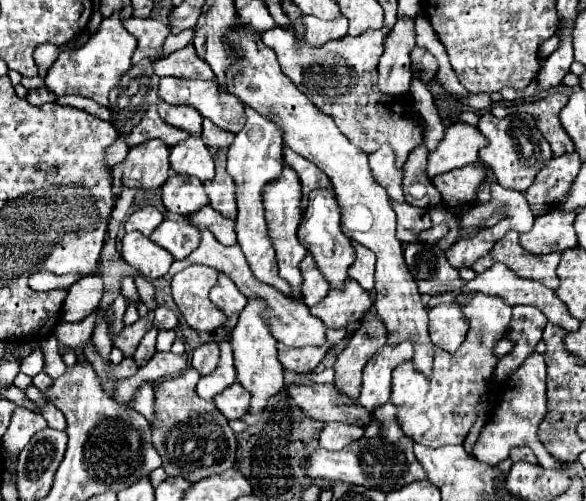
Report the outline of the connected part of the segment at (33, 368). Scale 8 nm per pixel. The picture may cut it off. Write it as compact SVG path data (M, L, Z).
M33 347L33 351L21 359L21 371L29 377L35 377L37 373L41 373L45 369L45 359L43 359L43 351L41 347Z

